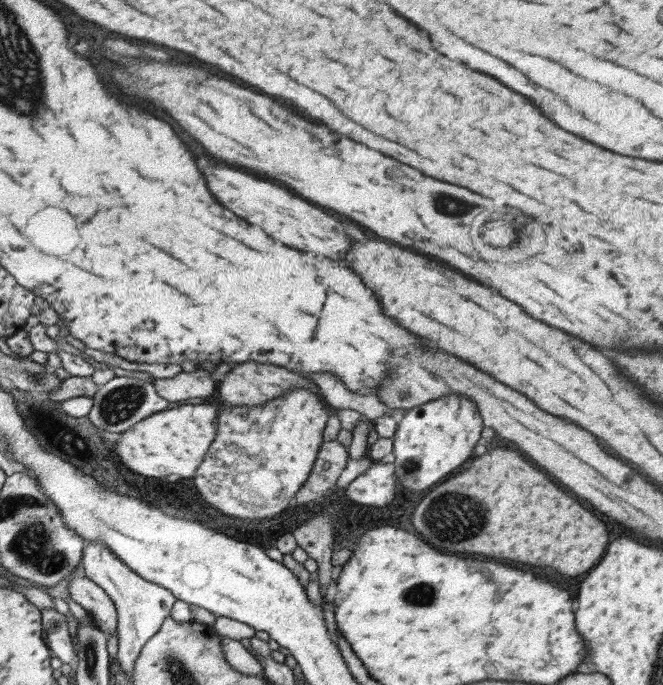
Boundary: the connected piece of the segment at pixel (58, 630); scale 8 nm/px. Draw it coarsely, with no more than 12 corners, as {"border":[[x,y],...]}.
{"border":[[41,608],[41,625],[52,658],[68,664],[76,653],[65,617]]}

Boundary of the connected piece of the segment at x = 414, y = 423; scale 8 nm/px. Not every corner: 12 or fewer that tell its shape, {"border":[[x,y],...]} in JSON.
{"border":[[457,393],[406,409],[395,482],[427,490],[471,460],[483,421]]}

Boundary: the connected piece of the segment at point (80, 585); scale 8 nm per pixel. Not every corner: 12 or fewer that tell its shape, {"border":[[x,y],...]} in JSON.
{"border":[[69,574],[71,600],[94,628],[115,636],[116,608],[84,575]]}

